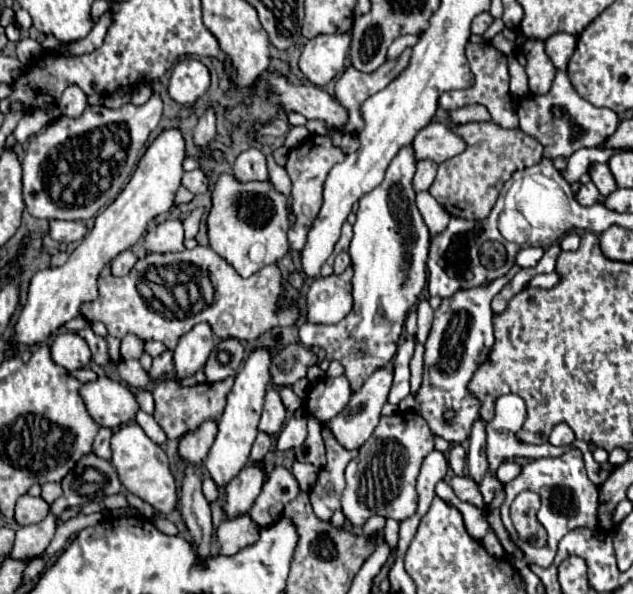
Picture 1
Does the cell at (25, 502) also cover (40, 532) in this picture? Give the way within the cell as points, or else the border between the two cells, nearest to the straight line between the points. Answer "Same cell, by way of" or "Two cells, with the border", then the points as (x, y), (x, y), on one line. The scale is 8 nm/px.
Two cells, with the border (18, 526), (35, 525), (36, 523), (40, 523), (40, 521), (43, 521), (51, 512)

